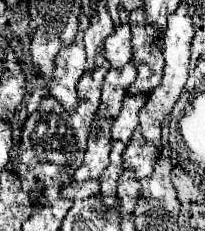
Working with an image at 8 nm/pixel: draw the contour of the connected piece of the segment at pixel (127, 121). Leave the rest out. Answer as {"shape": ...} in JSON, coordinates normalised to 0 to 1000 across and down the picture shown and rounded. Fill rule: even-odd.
{"shape":[[[668,407],[668,424],[610,424],[600,433],[600,459],[590,459],[590,485],[580,485],[580,511],[551,528],[551,554],[541,554],[541,597],[551,606],[590,606],[600,623],[620,623],[659,571],[659,554],[678,545],[668,528],[668,485],[688,476],[688,459],[707,450],[707,424],[698,407]]]}

